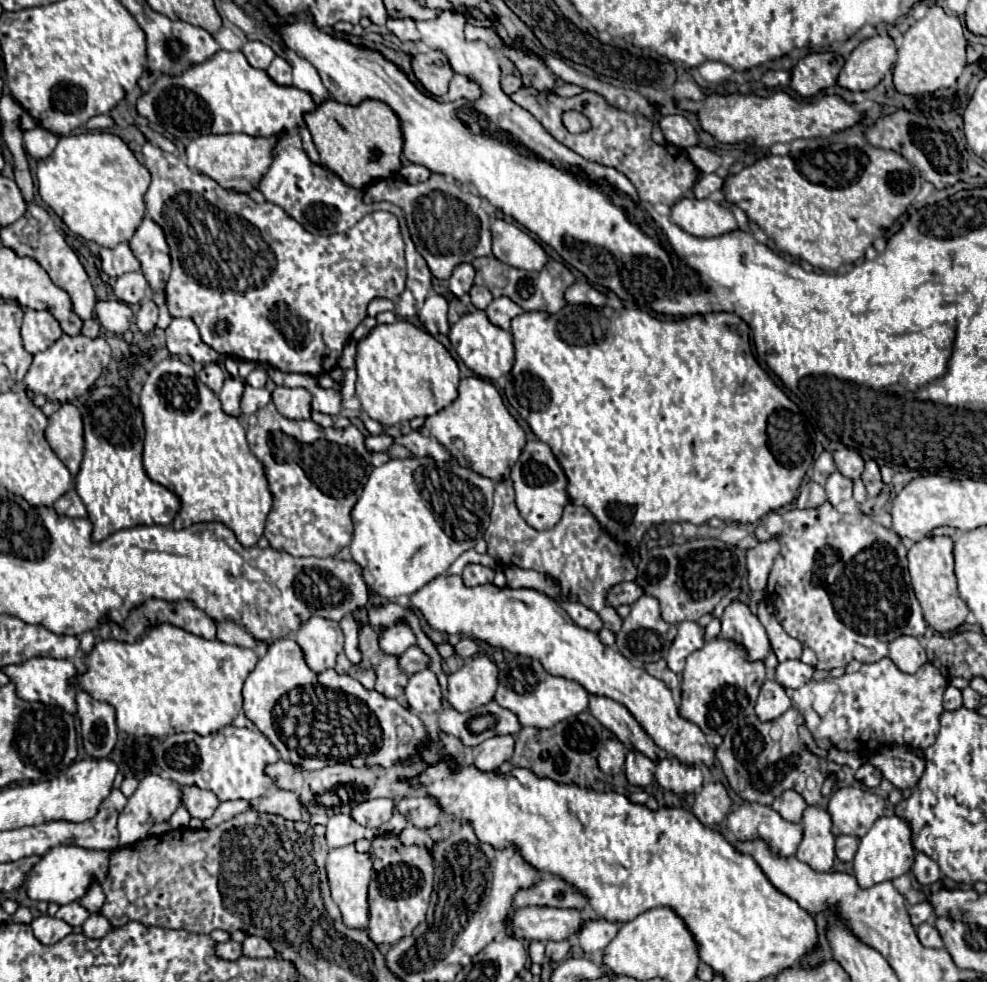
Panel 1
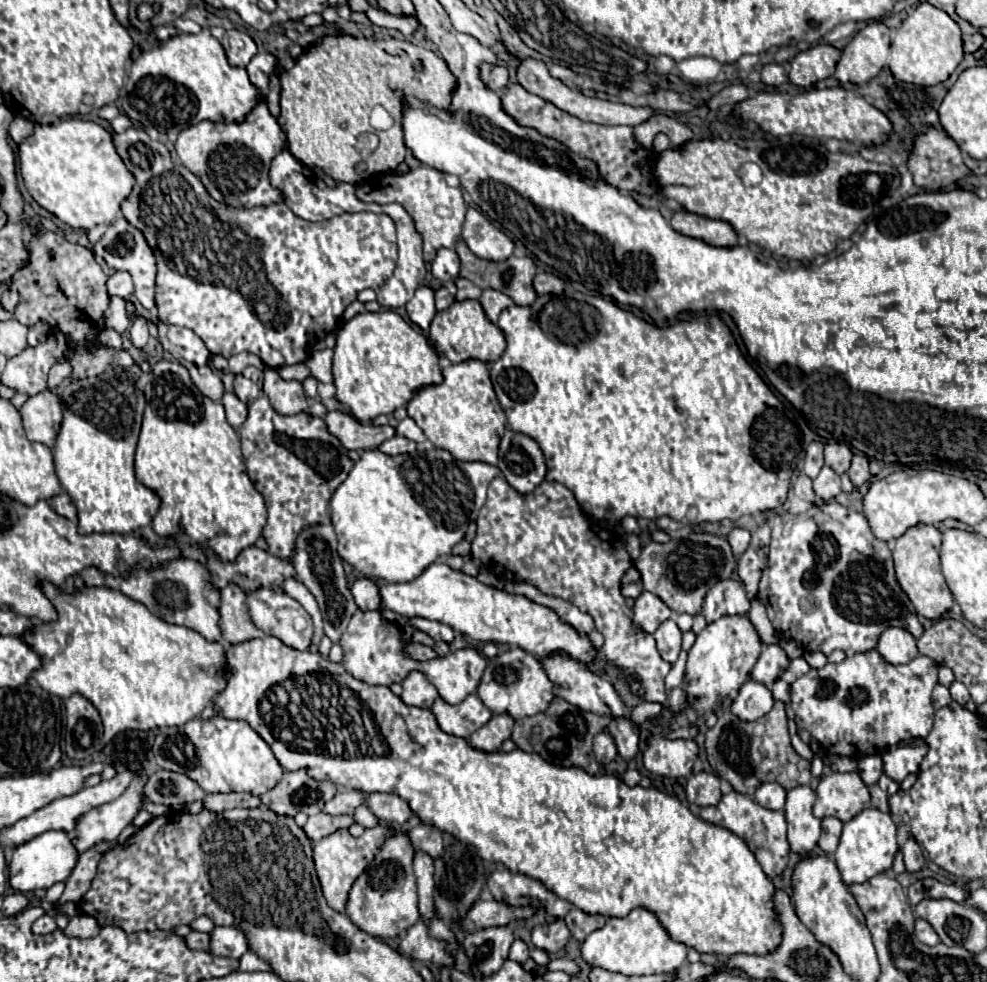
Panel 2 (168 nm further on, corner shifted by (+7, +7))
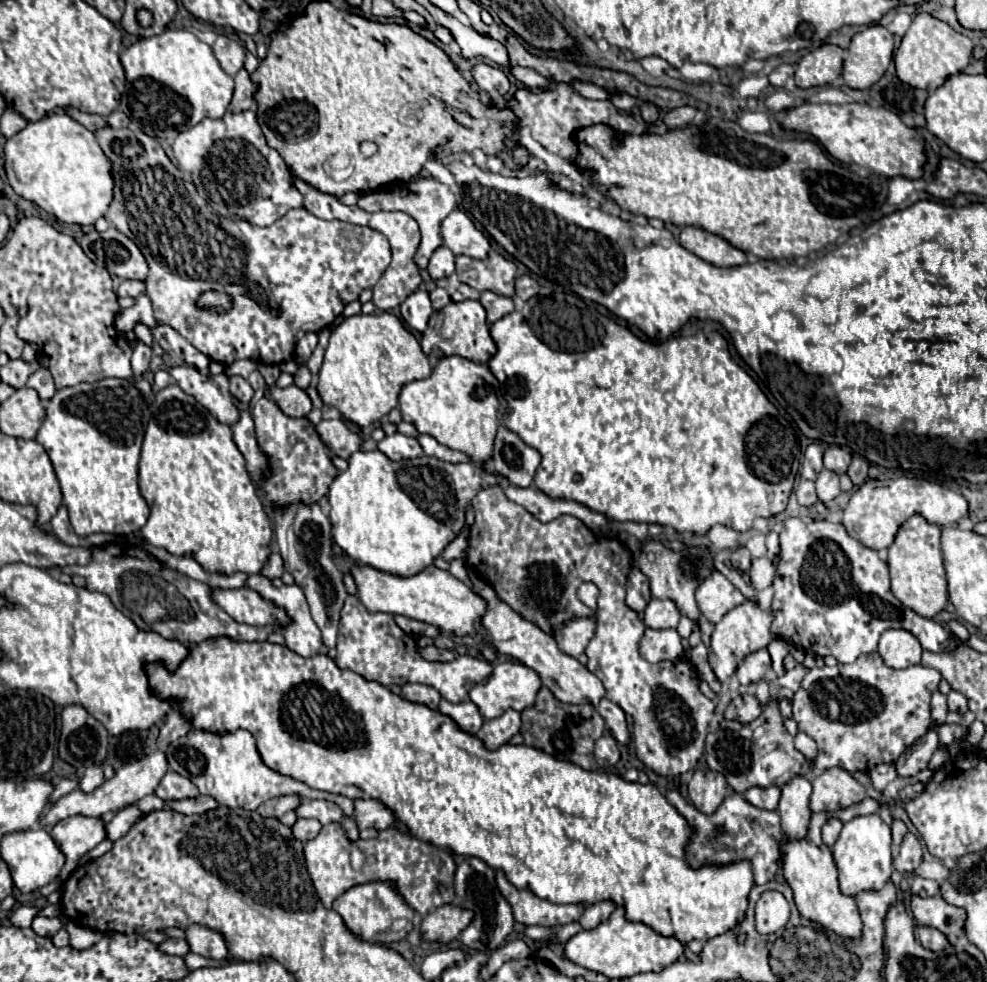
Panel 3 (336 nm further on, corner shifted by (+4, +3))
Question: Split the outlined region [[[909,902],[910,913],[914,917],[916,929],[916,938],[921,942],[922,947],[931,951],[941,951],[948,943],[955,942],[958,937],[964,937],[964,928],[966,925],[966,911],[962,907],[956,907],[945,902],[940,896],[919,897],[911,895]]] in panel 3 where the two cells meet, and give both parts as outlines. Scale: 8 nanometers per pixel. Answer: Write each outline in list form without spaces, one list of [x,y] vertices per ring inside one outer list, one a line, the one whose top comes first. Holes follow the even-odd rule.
[[[911,895],[909,902],[910,913],[915,925],[927,925],[938,929],[948,937],[949,942],[955,942],[958,937],[964,937],[966,911],[945,902],[940,896],[919,897]]]
[[[927,925],[917,926],[916,929],[916,938],[918,938],[918,942],[921,942],[922,947],[926,947],[931,951],[941,951],[950,943],[948,937],[938,929],[934,929]]]

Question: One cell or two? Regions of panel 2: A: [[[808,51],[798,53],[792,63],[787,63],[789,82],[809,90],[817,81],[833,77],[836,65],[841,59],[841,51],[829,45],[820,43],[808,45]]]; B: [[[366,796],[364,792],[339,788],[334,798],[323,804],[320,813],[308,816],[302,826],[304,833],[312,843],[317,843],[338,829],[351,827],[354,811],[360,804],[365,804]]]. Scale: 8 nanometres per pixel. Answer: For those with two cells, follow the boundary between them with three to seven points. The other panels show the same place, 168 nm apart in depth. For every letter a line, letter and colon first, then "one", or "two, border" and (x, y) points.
A: one
B: two, border (321, 812), (337, 815), (352, 816)

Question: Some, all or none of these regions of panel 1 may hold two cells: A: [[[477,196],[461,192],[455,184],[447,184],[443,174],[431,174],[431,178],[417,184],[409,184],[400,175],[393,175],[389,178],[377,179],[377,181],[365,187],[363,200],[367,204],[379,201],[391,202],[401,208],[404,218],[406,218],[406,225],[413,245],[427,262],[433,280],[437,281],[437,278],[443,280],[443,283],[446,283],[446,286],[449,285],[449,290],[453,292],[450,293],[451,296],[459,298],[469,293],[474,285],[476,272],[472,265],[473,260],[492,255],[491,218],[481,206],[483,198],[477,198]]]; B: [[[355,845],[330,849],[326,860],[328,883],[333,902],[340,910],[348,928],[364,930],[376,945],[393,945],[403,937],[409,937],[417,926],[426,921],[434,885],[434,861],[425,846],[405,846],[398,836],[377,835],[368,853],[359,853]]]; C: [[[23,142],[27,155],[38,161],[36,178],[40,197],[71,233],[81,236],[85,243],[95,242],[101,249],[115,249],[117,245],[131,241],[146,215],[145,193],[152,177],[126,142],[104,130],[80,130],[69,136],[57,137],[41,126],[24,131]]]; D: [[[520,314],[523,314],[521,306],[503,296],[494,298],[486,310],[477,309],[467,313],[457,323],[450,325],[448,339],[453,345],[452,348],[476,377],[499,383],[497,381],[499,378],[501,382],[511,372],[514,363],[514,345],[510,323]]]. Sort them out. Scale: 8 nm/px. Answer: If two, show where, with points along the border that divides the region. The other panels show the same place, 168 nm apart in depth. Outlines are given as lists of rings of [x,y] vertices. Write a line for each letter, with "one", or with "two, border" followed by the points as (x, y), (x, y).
A: two, border (471, 263), (462, 262), (457, 265), (446, 282)
B: two, border (368, 853), (371, 859), (371, 873), (367, 886), (368, 931)
C: two, border (59, 137), (52, 154), (37, 160)
D: two, border (484, 310), (486, 317), (492, 323), (509, 331)

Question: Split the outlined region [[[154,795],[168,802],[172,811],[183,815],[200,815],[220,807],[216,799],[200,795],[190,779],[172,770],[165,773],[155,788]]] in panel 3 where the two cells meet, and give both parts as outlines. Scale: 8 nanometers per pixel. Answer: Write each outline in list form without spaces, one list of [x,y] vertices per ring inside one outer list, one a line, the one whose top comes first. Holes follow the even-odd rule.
[[[168,770],[165,773],[165,776],[155,788],[154,795],[166,802],[192,799],[200,796],[199,790],[190,779],[172,770]]]
[[[200,795],[192,799],[183,799],[179,801],[170,801],[168,805],[172,811],[177,811],[183,815],[200,815],[213,809],[218,809],[220,803],[209,796]]]

